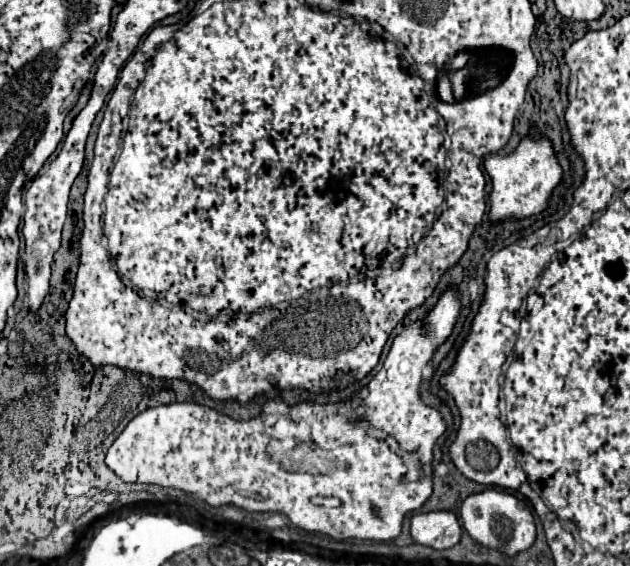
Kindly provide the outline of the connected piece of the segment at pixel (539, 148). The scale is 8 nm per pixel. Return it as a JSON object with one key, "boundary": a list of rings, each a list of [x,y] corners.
{"boundary":[[[536,133],[522,139],[512,155],[506,157],[488,155],[484,161],[484,169],[492,177],[490,221],[494,223],[504,221],[508,217],[528,217],[544,211],[552,189],[560,183],[562,177],[562,169],[554,157],[554,149],[550,141],[542,139]]]}

